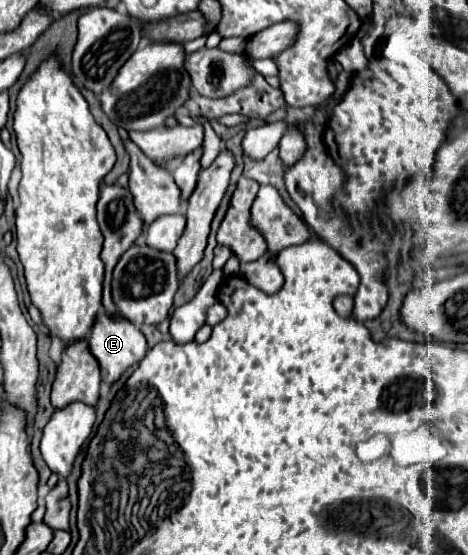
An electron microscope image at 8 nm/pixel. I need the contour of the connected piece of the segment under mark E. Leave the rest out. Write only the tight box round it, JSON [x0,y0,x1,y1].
[89,312,147,386]

